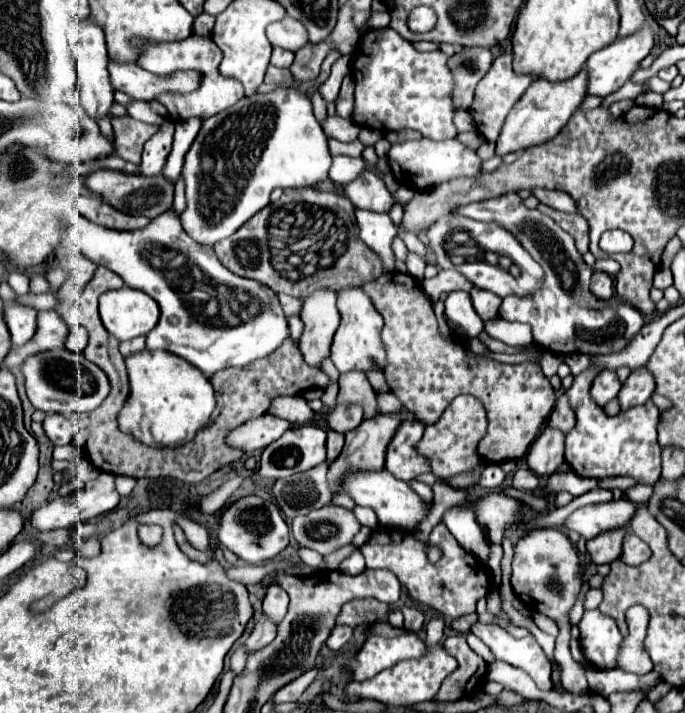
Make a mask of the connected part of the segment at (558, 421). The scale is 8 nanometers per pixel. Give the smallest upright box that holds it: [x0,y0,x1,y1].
[549,393,575,433]

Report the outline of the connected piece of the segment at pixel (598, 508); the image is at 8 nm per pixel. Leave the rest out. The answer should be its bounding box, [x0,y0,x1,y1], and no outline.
[563,499,635,539]

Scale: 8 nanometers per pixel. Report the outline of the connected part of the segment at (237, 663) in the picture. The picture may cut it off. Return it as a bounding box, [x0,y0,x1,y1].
[231,645,247,673]

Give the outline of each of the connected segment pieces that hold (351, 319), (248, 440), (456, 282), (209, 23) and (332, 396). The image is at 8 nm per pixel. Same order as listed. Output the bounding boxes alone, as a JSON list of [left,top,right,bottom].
[[331,287,385,373],[225,413,293,455],[421,271,471,301],[193,15,215,37],[321,383,339,409]]

